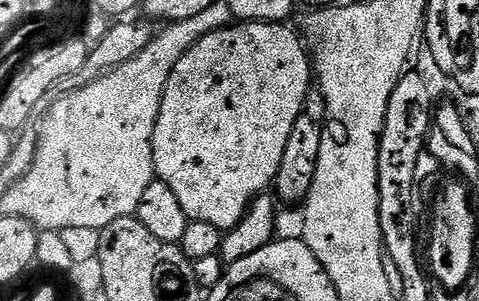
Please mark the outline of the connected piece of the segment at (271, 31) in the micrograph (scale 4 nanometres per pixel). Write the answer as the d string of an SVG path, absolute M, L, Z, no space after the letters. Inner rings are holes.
M236 22L229 27L223 27L219 31L209 33L209 37L201 37L189 53L173 65L169 73L169 81L165 85L165 93L161 97L161 109L157 117L157 125L153 129L151 144L153 145L153 165L155 166L155 178L160 183L169 185L185 209L188 220L192 223L205 221L205 225L217 225L224 233L231 231L247 215L252 203L264 194L274 184L277 177L277 169L281 169L281 157L285 154L285 144L289 142L289 133L293 133L293 124L296 123L301 109L305 105L307 95L313 90L313 59L305 46L304 40L294 31L282 23L245 23Z

